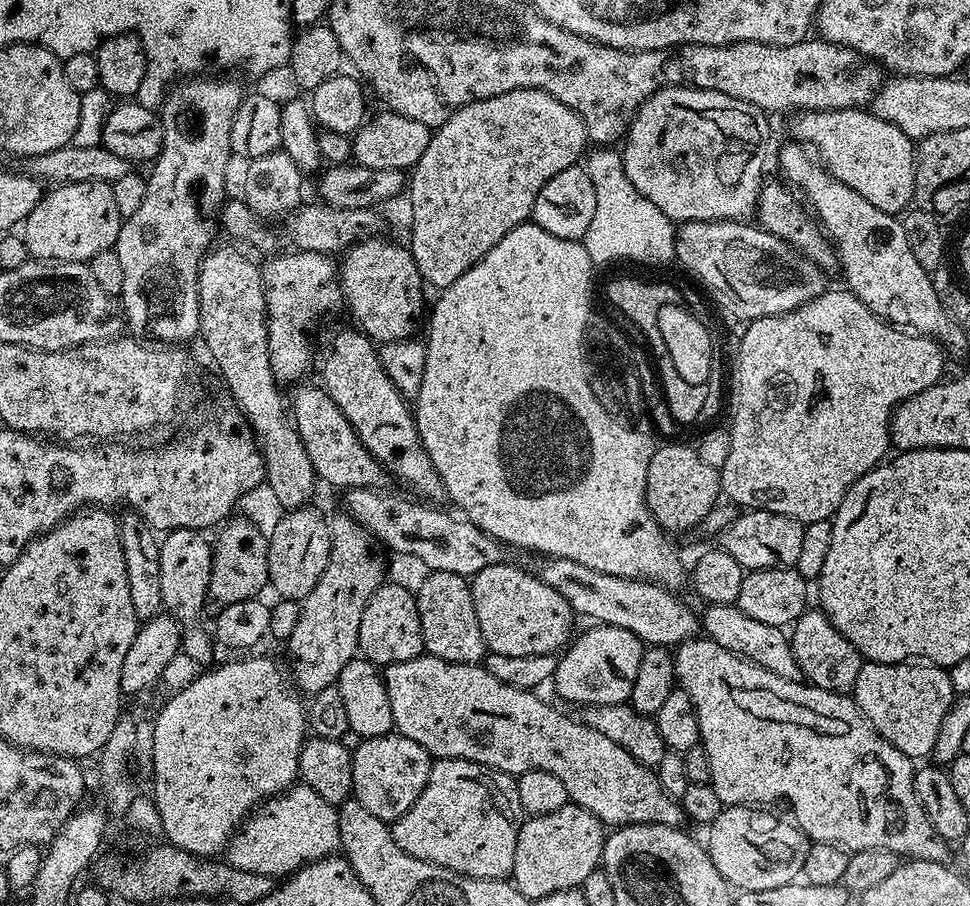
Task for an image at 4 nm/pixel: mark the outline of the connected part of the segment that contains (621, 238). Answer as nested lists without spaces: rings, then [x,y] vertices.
[[[596,146],[587,153],[586,167],[590,182],[594,182],[596,201],[594,218],[582,243],[590,254],[593,265],[608,264],[611,260],[637,260],[640,264],[664,264],[668,259],[671,261],[676,254],[676,228],[673,221],[668,220],[666,214],[662,214],[662,210],[658,210],[654,202],[650,202],[650,198],[643,196],[630,182],[630,178],[626,178],[623,155],[615,147]]]

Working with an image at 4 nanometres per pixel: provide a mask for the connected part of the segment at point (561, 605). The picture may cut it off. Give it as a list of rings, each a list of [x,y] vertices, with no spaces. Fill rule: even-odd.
[[[505,562],[486,566],[486,570],[471,577],[470,583],[474,614],[478,614],[478,626],[482,626],[482,638],[488,652],[511,656],[556,654],[569,643],[573,635],[573,610],[566,598],[562,598],[558,590],[546,586],[539,575],[532,573],[531,576],[511,562]]]

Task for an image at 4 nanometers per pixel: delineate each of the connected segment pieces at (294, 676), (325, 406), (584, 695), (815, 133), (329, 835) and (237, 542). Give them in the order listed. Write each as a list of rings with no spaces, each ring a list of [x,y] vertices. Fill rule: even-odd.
[[[347,514],[331,517],[330,531],[332,533],[332,549],[330,558],[326,562],[326,570],[322,574],[318,586],[314,586],[314,590],[310,590],[308,597],[300,604],[298,626],[294,626],[294,630],[286,641],[288,656],[292,659],[292,668],[290,664],[291,679],[294,681],[295,687],[304,694],[315,694],[333,687],[338,674],[342,674],[342,666],[346,666],[346,662],[350,662],[357,655],[360,646],[358,626],[362,622],[362,610],[374,594],[374,590],[378,590],[386,580],[384,560],[380,557],[381,549],[371,532],[367,532],[359,522]]]
[[[304,382],[295,389],[296,397],[290,400],[290,420],[300,435],[302,446],[313,463],[313,470],[321,481],[333,484],[339,490],[349,488],[379,489],[386,480],[384,467],[374,459],[370,450],[362,446],[356,431],[350,426],[346,414],[328,397],[323,387],[314,388]]]
[[[609,624],[588,626],[578,636],[563,649],[556,661],[554,685],[556,684],[557,694],[572,704],[580,704],[579,706],[623,704],[631,701],[634,678],[638,678],[638,665],[642,663],[646,647],[644,641],[630,634],[630,630],[622,630]]]
[[[862,108],[798,112],[791,120],[791,139],[811,149],[819,163],[828,169],[829,176],[862,194],[866,202],[893,214],[903,213],[913,203],[916,194],[916,149],[914,141],[902,134],[898,126]]]
[[[297,782],[279,796],[263,801],[237,828],[228,841],[226,860],[238,870],[287,878],[305,864],[333,855],[339,848],[337,805],[326,801],[308,784]]]
[[[247,519],[235,520],[225,523],[219,529],[219,532],[221,531],[220,537],[214,540],[208,598],[213,605],[216,603],[216,606],[259,597],[260,591],[269,587],[268,541],[266,536]]]

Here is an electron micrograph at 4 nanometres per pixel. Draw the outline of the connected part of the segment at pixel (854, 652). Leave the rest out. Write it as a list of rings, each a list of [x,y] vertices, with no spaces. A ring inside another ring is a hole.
[[[805,610],[790,628],[792,653],[800,667],[801,677],[815,688],[831,692],[851,693],[858,682],[862,663],[859,650],[830,622],[822,610]]]

